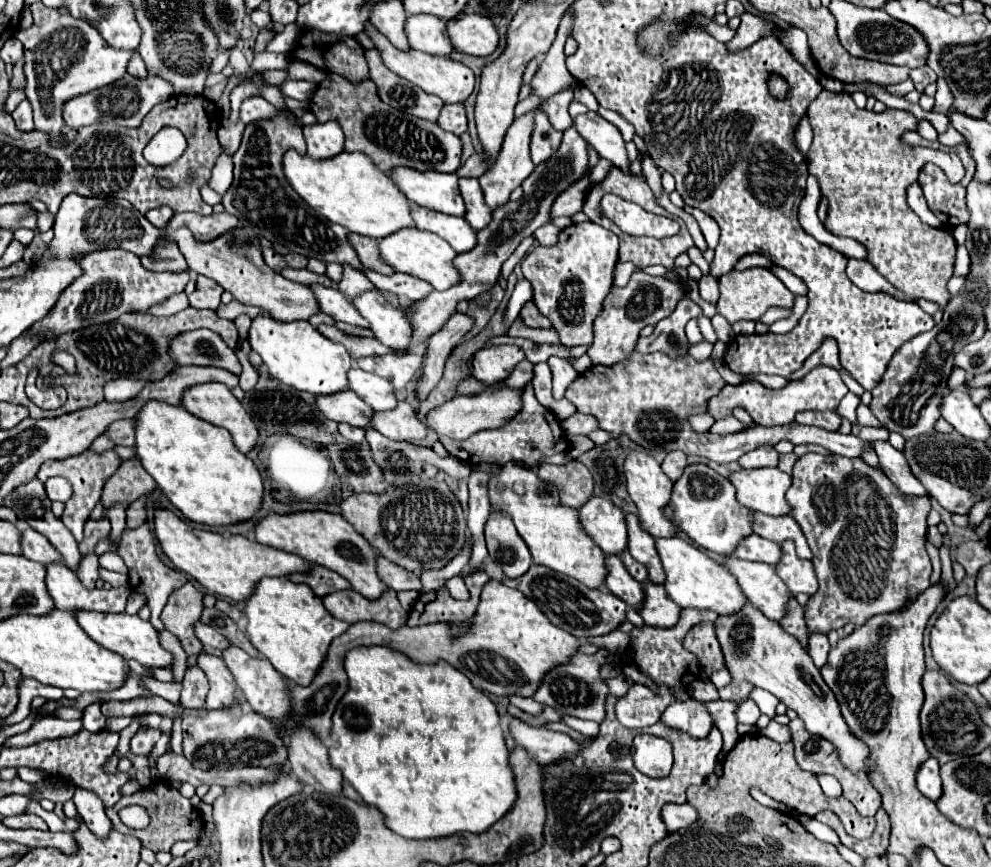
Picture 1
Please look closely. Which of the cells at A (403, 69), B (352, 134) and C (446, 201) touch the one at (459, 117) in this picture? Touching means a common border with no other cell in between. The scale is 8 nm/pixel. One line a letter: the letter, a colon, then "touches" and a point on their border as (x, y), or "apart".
A: touches (453, 103)
B: touches (446, 130)
C: apart

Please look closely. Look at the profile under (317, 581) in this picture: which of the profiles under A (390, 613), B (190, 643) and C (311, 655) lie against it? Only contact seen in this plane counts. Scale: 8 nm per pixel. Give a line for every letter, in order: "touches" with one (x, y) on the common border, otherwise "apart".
A: touches (336, 591)
B: apart
C: touches (305, 584)

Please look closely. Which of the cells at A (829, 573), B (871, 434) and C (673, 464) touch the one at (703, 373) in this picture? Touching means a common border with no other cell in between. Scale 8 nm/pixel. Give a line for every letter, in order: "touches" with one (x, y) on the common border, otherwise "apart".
A: touches (847, 456)
B: touches (861, 439)
C: touches (677, 450)

